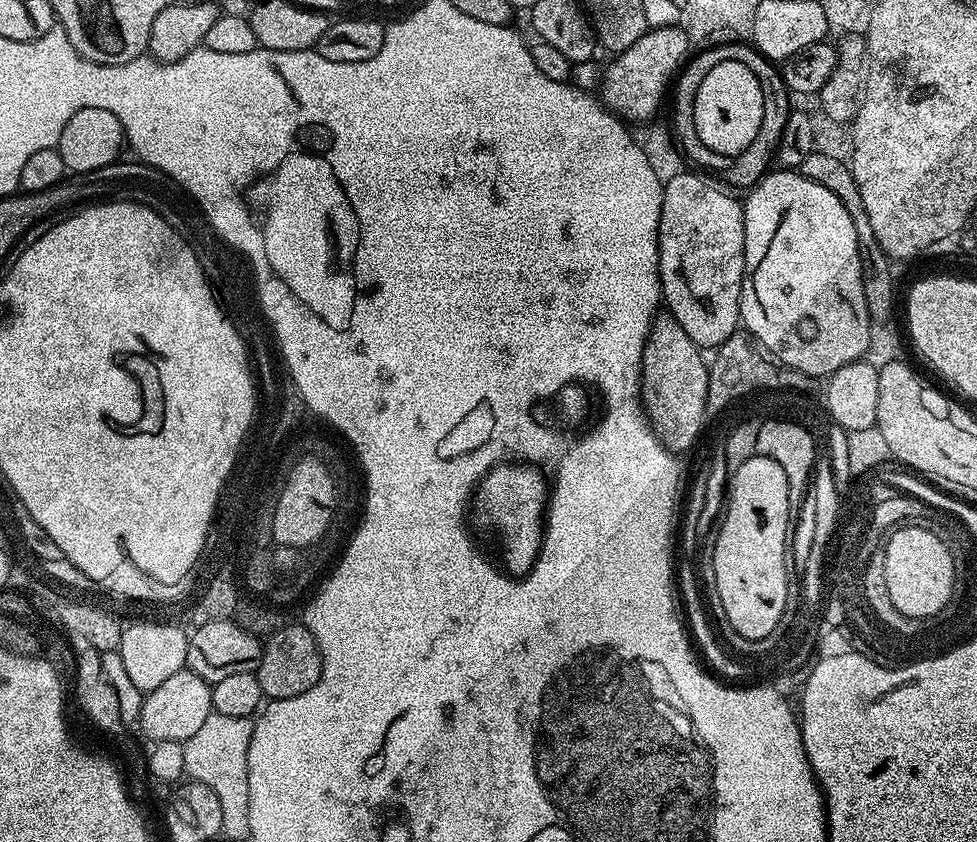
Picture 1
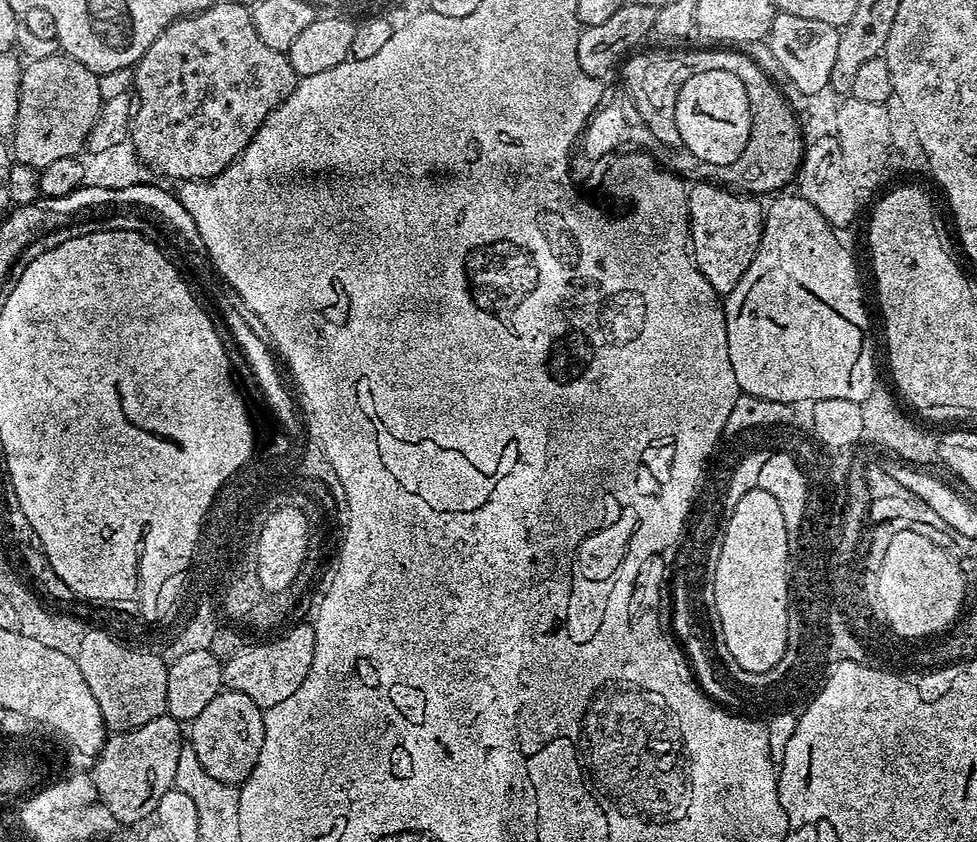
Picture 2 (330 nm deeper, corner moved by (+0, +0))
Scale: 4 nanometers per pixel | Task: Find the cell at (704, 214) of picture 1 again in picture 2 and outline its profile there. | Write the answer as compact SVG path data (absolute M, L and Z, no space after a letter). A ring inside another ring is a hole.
M696 182L688 188L688 223L690 225L690 247L692 257L706 274L716 293L727 298L738 286L742 274L750 270L750 262L754 262L754 254L758 254L758 246L764 229L765 209L760 208L759 199L748 194L711 182Z

